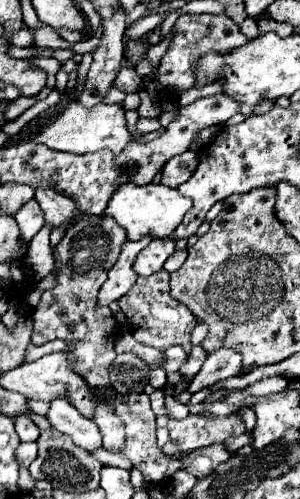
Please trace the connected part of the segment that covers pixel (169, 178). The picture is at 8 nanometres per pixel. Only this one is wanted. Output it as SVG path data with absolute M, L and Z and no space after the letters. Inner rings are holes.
M186 151L182 155L176 155L166 161L166 165L162 169L160 183L166 187L172 187L172 189L178 189L184 181L188 181L192 177L196 165L198 165L198 153L194 153L194 151Z

